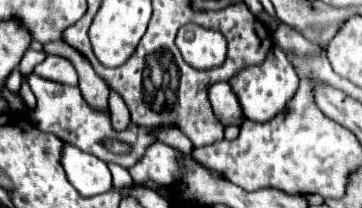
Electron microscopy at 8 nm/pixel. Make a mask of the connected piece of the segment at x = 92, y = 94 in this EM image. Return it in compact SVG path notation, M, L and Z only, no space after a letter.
M53 41L45 45L47 53L55 53L55 55L63 55L65 59L69 59L73 63L73 67L79 73L79 87L83 97L97 107L107 107L107 97L109 97L109 89L107 83L93 71L91 63L87 61L87 57L83 57L77 49L73 49L71 45L67 45L65 41Z

